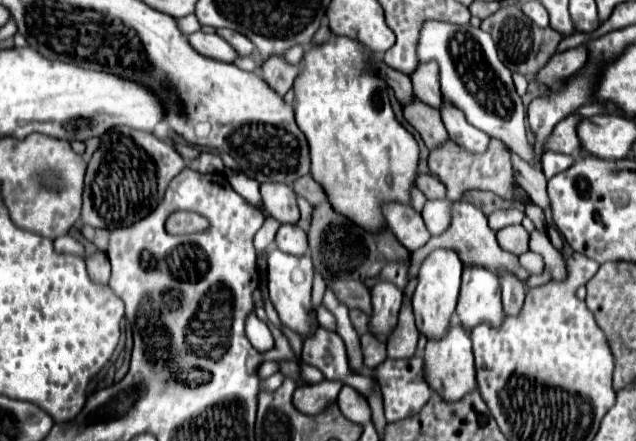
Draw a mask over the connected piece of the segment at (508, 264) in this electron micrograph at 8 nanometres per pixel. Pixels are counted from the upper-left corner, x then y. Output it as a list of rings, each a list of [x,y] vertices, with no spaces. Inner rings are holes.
[[[464,201],[450,203],[450,205],[452,205],[452,225],[450,225],[450,229],[446,233],[442,233],[440,237],[432,237],[422,249],[412,253],[412,259],[410,259],[410,279],[416,277],[418,263],[422,263],[422,259],[428,255],[428,251],[434,251],[434,247],[450,247],[452,251],[458,253],[458,257],[462,259],[462,265],[466,265],[466,267],[486,267],[492,273],[502,273],[502,271],[504,273],[514,273],[514,277],[518,281],[526,283],[530,273],[520,265],[516,255],[510,255],[508,251],[500,249],[500,245],[496,241],[496,233],[488,227],[486,215],[478,207],[474,207],[470,203],[464,203]]]

